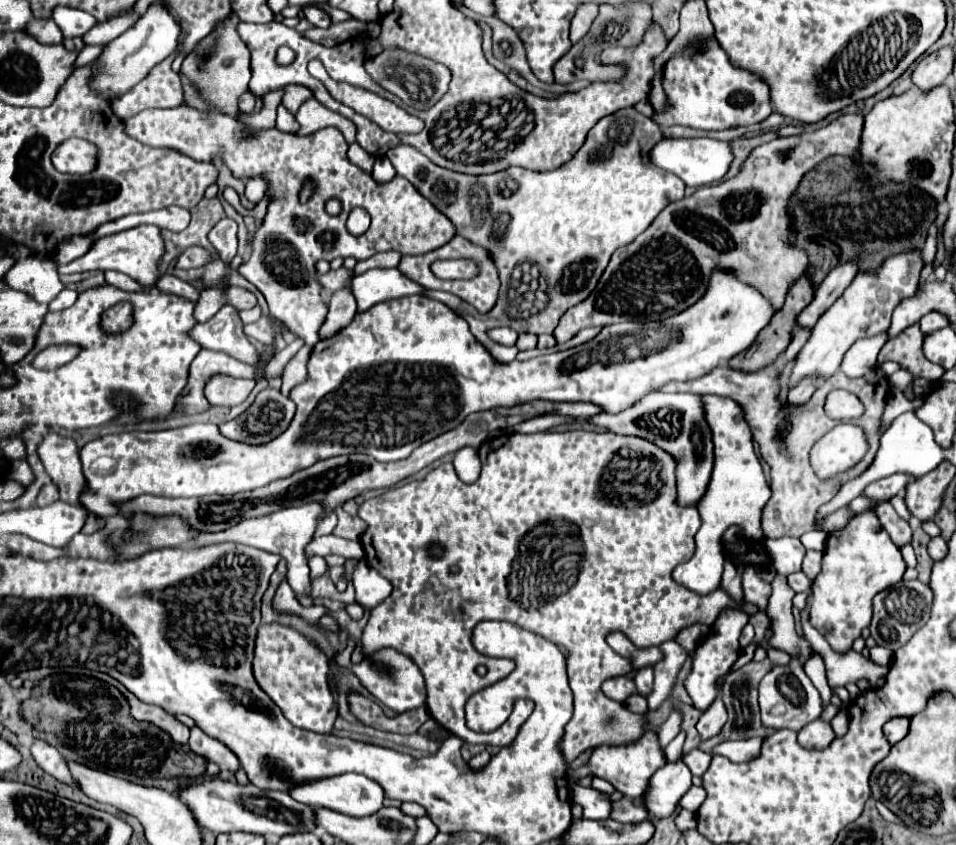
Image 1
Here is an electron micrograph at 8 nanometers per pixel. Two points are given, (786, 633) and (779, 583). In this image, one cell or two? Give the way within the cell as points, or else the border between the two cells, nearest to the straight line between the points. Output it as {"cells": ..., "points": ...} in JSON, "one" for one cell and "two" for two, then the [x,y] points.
{"cells":"one","points":[[780,615]]}

